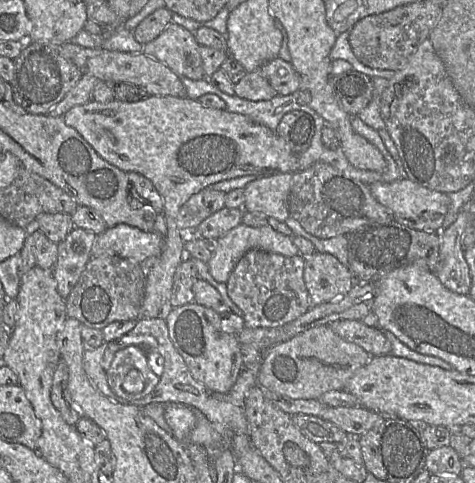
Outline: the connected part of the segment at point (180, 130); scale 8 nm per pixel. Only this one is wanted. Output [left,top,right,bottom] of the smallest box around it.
[64,96,299,318]

